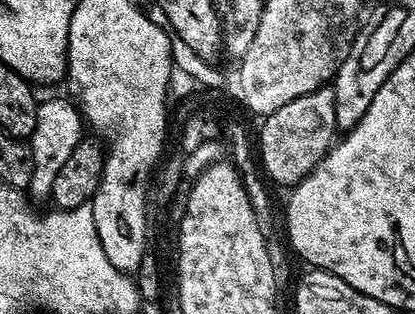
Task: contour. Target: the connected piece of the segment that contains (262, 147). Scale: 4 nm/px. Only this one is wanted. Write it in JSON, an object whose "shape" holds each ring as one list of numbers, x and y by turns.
{"shape":[[331,86,301,94,301,98,285,102,281,110,273,110,273,114,262,121,263,129,259,132,259,150,257,149,266,179,276,180,279,184,287,184,286,186,294,186,303,181,336,143,336,122,335,89]]}

